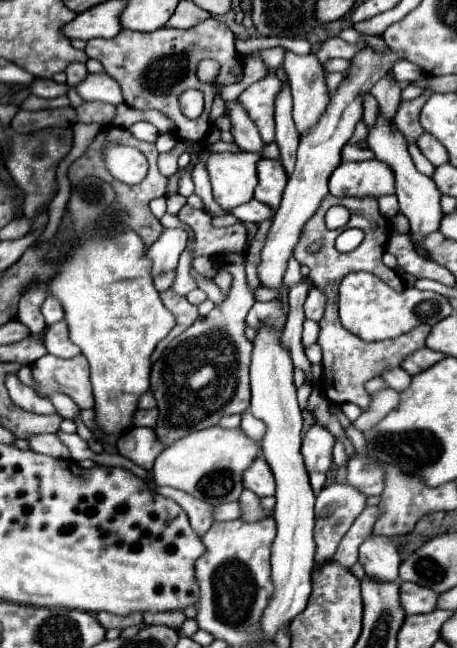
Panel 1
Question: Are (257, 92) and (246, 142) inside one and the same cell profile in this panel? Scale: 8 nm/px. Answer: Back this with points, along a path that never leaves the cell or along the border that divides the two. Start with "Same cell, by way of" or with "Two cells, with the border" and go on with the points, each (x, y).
Two cells, with the border (238, 98), (239, 102), (246, 108), (249, 118), (256, 124), (260, 137), (262, 138), (262, 141), (264, 141), (265, 144)

